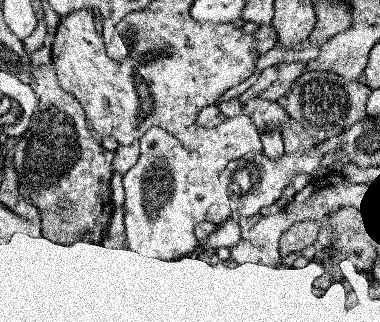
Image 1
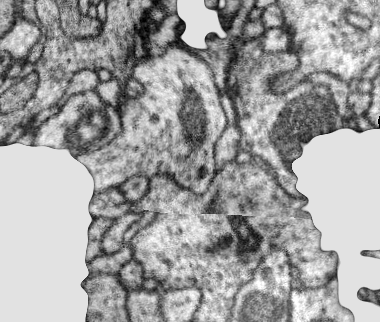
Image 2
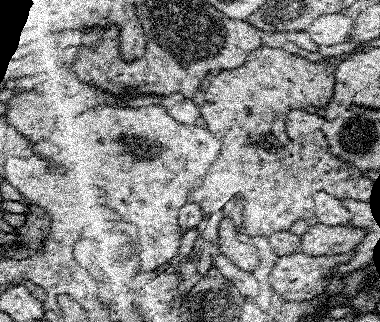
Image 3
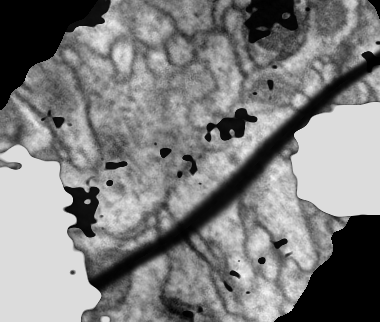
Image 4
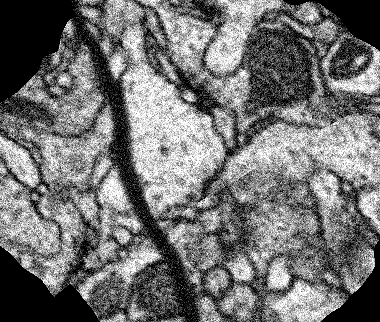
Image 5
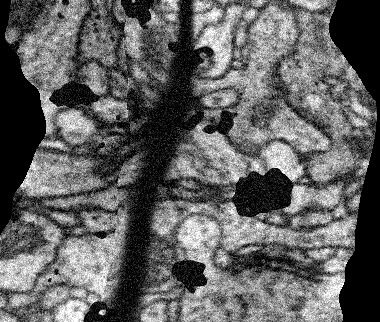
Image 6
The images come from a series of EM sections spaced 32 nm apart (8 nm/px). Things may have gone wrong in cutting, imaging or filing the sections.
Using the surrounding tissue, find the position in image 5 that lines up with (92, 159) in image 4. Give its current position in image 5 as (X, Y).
(318, 182)

